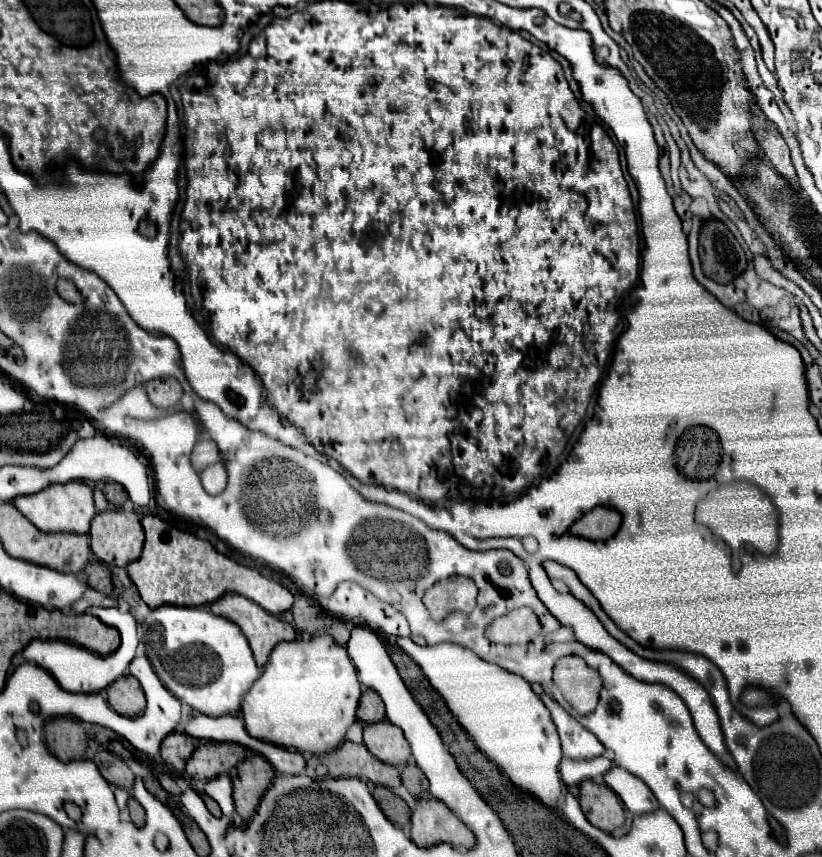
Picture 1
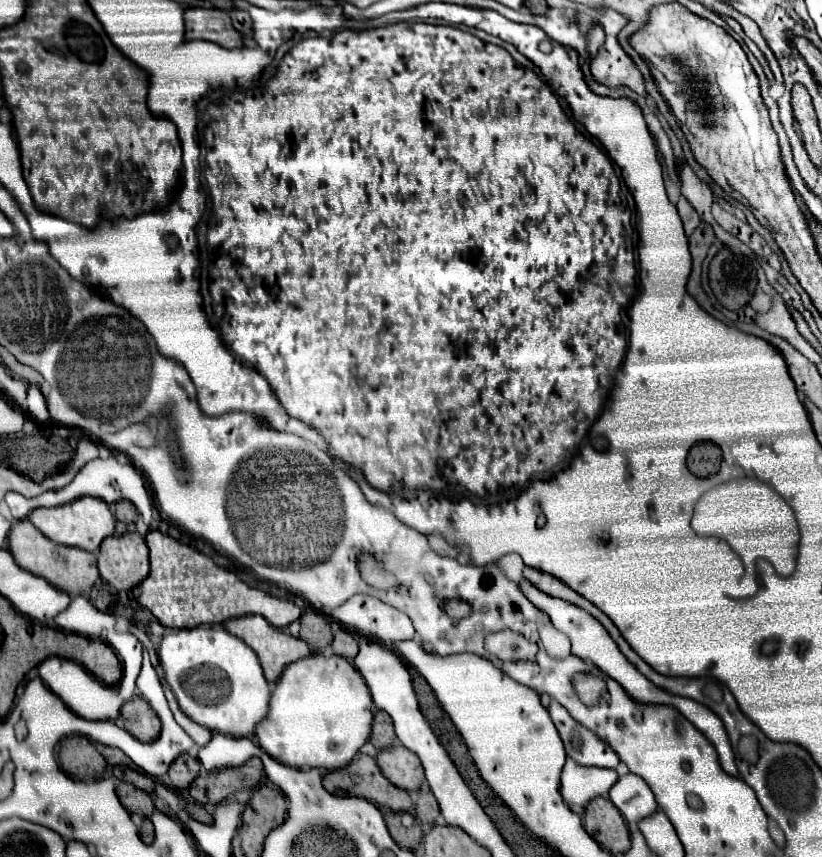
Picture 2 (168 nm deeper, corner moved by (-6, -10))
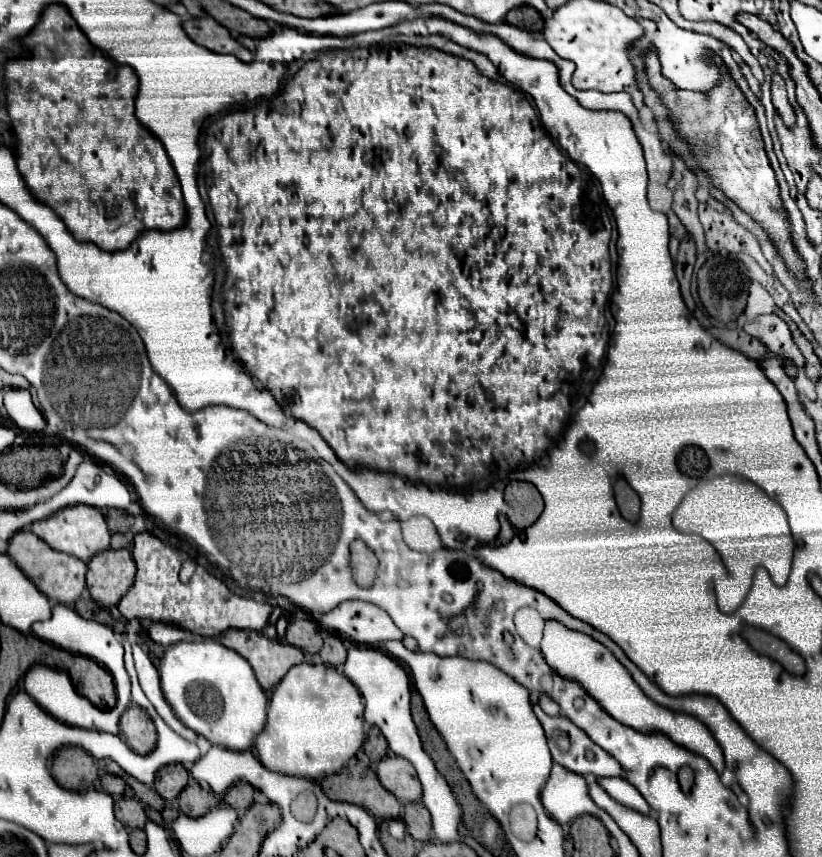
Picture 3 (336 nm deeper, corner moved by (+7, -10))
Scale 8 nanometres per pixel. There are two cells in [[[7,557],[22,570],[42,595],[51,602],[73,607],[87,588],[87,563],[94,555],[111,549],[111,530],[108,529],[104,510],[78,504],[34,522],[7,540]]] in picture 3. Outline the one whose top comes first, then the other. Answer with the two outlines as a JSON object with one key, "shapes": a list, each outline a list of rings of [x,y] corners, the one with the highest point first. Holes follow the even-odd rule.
{"shapes":[[[[85,504],[62,508],[55,514],[51,514],[49,518],[32,523],[28,529],[42,538],[50,548],[57,552],[71,554],[85,563],[90,563],[94,555],[111,549],[111,530],[108,529],[104,510]]],[[[22,529],[7,540],[8,549],[5,548],[7,557],[22,570],[22,573],[30,579],[42,595],[46,596],[51,602],[59,603],[68,607],[73,607],[77,598],[82,595],[87,588],[85,576],[87,574],[87,563],[79,558],[57,552],[50,548],[42,538],[33,534],[30,529]]]]}

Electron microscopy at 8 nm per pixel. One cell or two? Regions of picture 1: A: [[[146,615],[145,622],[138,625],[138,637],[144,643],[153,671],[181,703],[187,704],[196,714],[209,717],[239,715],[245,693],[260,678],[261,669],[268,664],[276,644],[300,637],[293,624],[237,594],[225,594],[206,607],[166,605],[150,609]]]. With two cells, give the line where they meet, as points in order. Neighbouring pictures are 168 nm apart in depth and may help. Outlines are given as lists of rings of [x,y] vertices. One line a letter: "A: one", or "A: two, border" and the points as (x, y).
A: two, border (208, 606), (214, 614), (228, 619), (240, 629), (260, 670)

